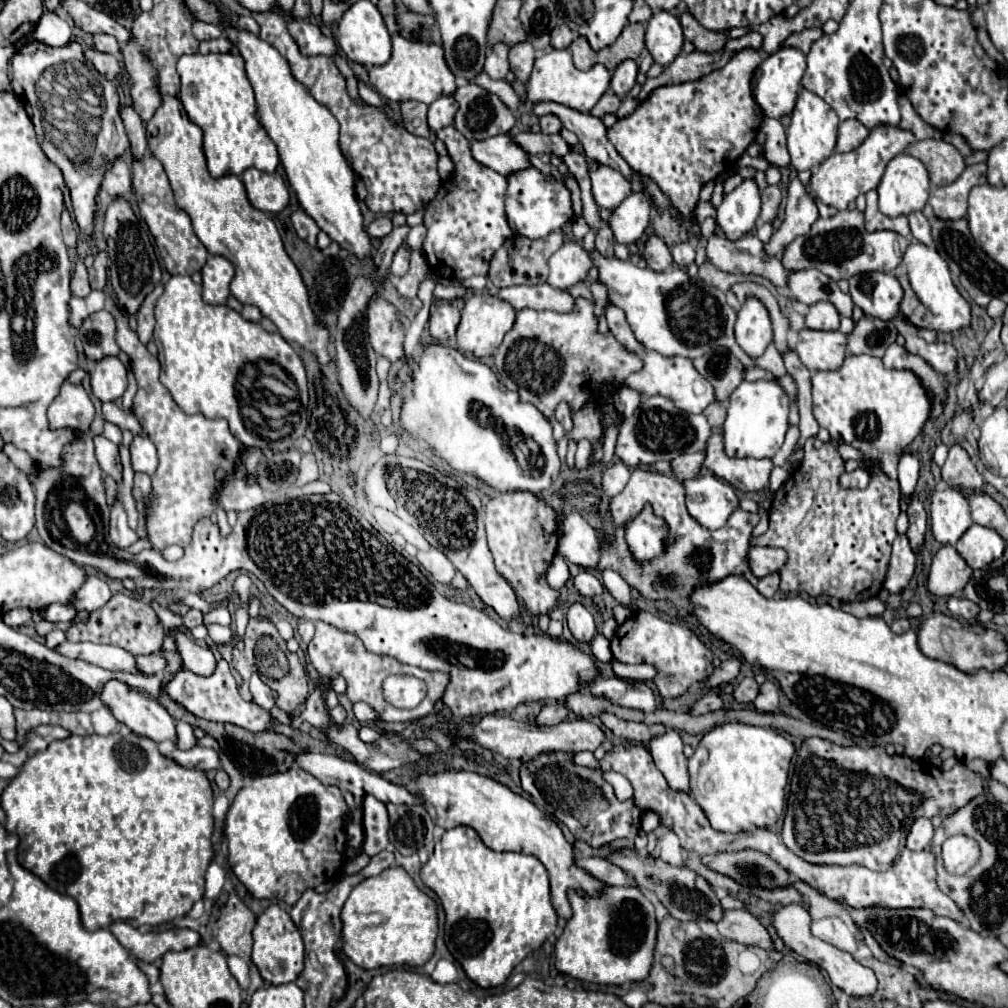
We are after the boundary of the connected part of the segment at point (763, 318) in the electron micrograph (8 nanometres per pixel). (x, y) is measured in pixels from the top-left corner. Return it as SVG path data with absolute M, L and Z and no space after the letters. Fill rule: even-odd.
M747 298L737 312L735 340L751 356L759 358L773 340L773 328L767 308L757 298Z

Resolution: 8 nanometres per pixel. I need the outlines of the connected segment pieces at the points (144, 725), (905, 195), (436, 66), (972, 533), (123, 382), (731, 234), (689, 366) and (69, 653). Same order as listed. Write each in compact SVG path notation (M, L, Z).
M111 680L105 684L103 688L103 694L101 694L103 702L113 710L113 716L131 728L131 732L139 734L139 736L145 736L145 738L151 738L153 742L163 742L163 740L171 740L173 744L177 742L177 728L175 728L175 720L171 718L171 714L157 702L153 700L151 696L147 696L145 692L137 692L137 690L131 690L129 686L117 682L117 680Z
M911 154L895 156L877 186L879 210L885 216L911 214L923 210L929 196L929 174Z
M393 34L393 54L387 64L373 66L369 70L369 80L373 88L387 98L389 102L401 102L401 100L417 100L431 104L439 96L453 94L457 90L455 76L445 64L443 48L435 42L419 42L419 40L407 40L401 34Z
M973 524L957 542L957 552L965 558L965 562L977 570L1003 556L1005 540L991 528Z
M117 356L101 358L89 372L91 390L101 402L113 402L123 396L127 388L127 370Z
M743 180L741 186L723 196L721 206L717 208L717 222L729 240L737 240L755 228L759 210L761 198L757 184L753 180Z
M649 350L649 352L645 352L643 362L645 362L645 366L641 368L641 372L631 374L625 380L625 386L633 388L633 390L639 390L645 396L655 396L655 394L667 396L667 398L671 398L675 402L677 408L681 408L681 410L685 410L689 414L701 414L711 402L717 402L715 388L711 386L711 382L707 382L695 370L695 366L693 366L693 362L689 358L683 358L683 356L667 358L667 356L661 356L661 354Z
M63 642L53 648L55 652L71 658L71 660L83 660L89 664L97 664L107 670L125 670L125 672L139 672L135 666L135 658L117 646L105 646L105 644L93 644L93 642Z

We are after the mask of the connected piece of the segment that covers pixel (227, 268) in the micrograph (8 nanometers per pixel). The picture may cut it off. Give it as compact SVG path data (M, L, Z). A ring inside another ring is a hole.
M211 254L201 270L203 300L209 304L225 304L233 274L235 274L235 268L227 258Z

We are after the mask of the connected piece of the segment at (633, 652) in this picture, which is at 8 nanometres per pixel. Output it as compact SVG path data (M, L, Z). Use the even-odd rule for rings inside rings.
M635 612L627 618L615 632L611 640L613 656L625 664L655 664L663 676L669 676L671 684L655 684L663 698L673 698L683 694L691 684L707 680L713 672L713 652L687 628L681 624L665 622L651 612Z

